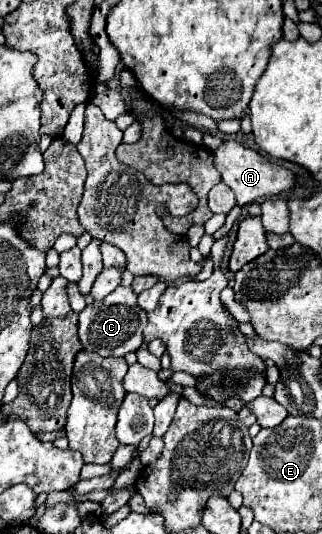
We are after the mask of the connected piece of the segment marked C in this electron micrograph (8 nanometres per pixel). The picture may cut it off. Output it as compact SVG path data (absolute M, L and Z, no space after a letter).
M119 286L101 302L93 302L78 316L79 340L87 352L95 352L99 356L125 356L127 352L135 352L143 344L143 328L147 326L147 312L143 312L137 304L137 296L131 288Z

